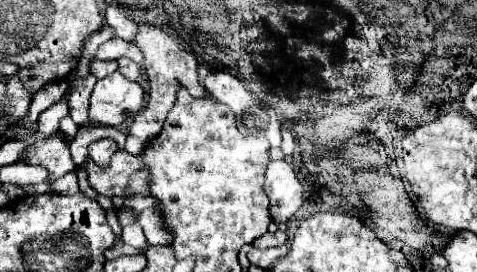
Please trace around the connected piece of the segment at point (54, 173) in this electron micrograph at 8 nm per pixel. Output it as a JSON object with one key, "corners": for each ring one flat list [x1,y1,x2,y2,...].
{"corners":[[50,136,48,140,38,140,30,148,26,148,26,162,44,166,48,170,48,178,56,180,66,172,76,168,68,146,62,142,60,136]]}

